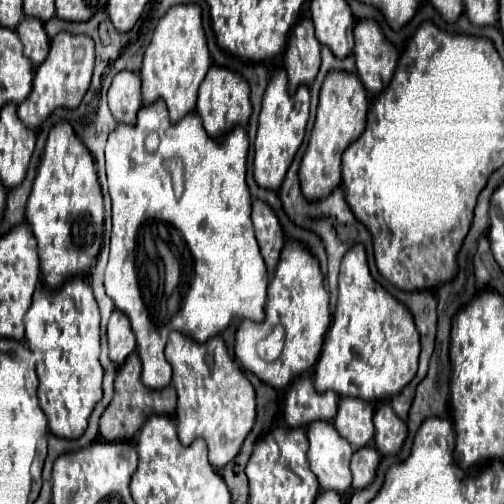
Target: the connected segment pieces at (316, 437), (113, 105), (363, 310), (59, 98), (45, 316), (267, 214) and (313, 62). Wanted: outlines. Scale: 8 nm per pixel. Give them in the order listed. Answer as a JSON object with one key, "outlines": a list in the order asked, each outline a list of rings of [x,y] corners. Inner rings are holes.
{"outlines":[[[[313,423],[307,427],[309,463],[321,491],[343,495],[351,487],[351,455],[353,447],[333,431],[333,423]]],[[[121,71],[113,79],[109,89],[109,109],[119,123],[137,123],[137,111],[141,109],[141,77],[139,73]]],[[[351,247],[341,261],[337,315],[325,337],[323,353],[315,367],[317,393],[333,391],[339,397],[351,395],[365,401],[383,401],[397,395],[417,373],[419,333],[411,313],[369,271],[365,247]]],[[[59,33],[51,41],[47,59],[35,71],[31,95],[17,105],[17,115],[21,123],[25,123],[25,127],[29,129],[37,129],[55,109],[75,109],[81,103],[91,83],[93,59],[95,59],[95,51],[91,39],[85,39],[85,35]]],[[[77,277],[57,291],[49,291],[47,287],[43,287],[37,295],[33,295],[33,303],[25,313],[25,341],[37,359],[37,393],[39,405],[49,421],[49,431],[61,439],[79,439],[87,429],[91,411],[103,397],[103,367],[99,363],[99,311],[89,283]]],[[[253,201],[251,219],[253,219],[255,237],[257,237],[257,243],[259,243],[259,247],[261,247],[261,255],[263,255],[263,259],[265,259],[269,277],[273,277],[275,267],[277,267],[277,261],[279,261],[279,253],[281,253],[281,249],[283,249],[283,245],[285,245],[285,237],[283,237],[279,219],[277,219],[277,215],[275,215],[265,203],[261,203],[261,201]]],[[[303,19],[289,35],[285,51],[285,67],[289,75],[289,89],[297,91],[299,85],[311,85],[321,65],[321,45],[317,43],[311,19]]]]}

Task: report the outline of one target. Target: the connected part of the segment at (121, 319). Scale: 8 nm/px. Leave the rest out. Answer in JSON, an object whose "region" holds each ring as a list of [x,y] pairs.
{"region":[[[113,311],[107,327],[109,357],[113,363],[123,365],[125,359],[135,351],[135,335],[131,331],[129,319],[121,311]]]}

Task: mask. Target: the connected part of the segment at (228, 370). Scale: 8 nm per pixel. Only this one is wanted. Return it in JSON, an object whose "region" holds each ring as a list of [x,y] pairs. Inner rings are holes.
{"region":[[[173,331],[165,349],[165,357],[173,365],[171,385],[177,392],[177,435],[189,447],[197,437],[203,437],[209,447],[209,463],[215,469],[225,467],[241,449],[245,437],[255,423],[255,389],[243,375],[239,365],[229,357],[223,341],[215,339],[215,373],[205,359],[205,349],[197,341]]]}

